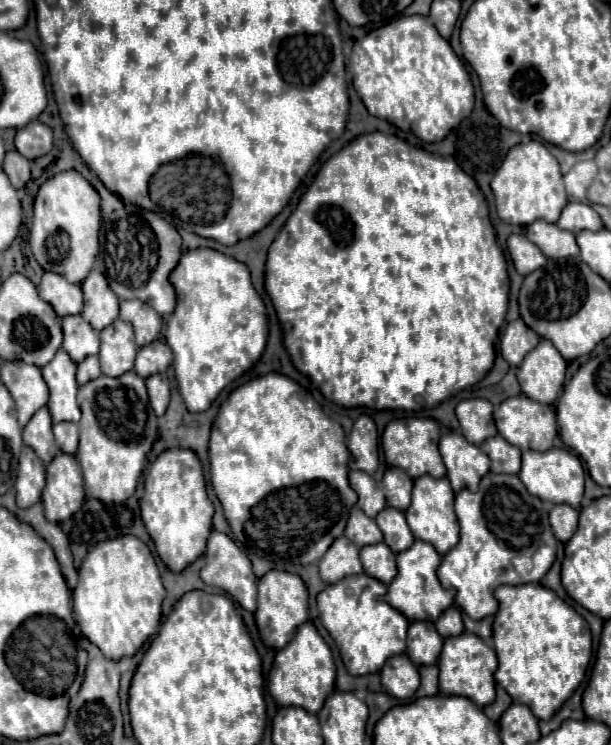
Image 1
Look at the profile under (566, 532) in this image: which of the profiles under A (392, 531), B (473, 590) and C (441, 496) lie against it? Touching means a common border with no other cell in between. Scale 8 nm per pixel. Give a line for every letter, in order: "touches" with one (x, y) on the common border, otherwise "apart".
A: apart
B: touches (550, 525)
C: apart

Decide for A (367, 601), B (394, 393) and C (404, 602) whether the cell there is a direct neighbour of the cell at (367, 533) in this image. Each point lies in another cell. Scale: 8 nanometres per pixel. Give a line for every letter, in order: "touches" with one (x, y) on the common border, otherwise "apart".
A: apart
B: apart
C: apart

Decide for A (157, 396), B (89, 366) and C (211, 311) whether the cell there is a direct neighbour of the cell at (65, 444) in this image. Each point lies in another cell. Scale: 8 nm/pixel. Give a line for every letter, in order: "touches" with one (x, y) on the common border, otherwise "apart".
A: apart
B: apart
C: apart

